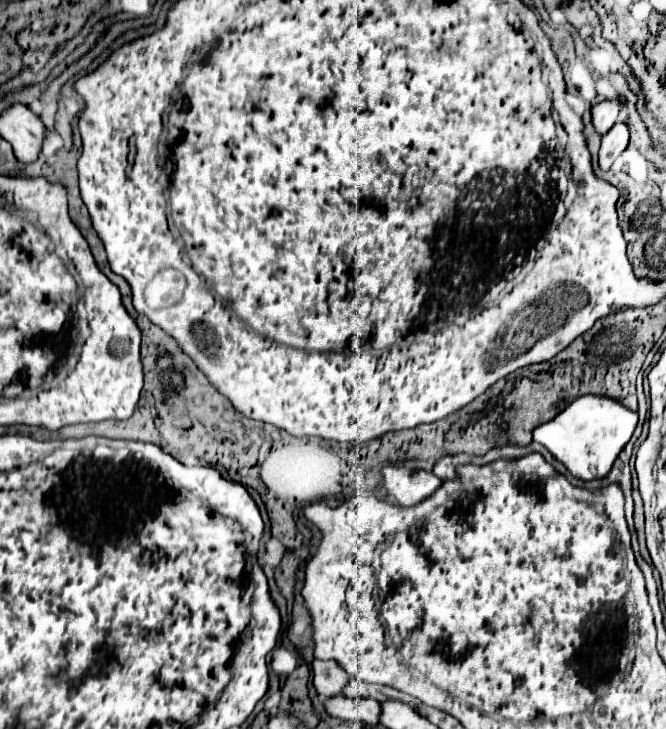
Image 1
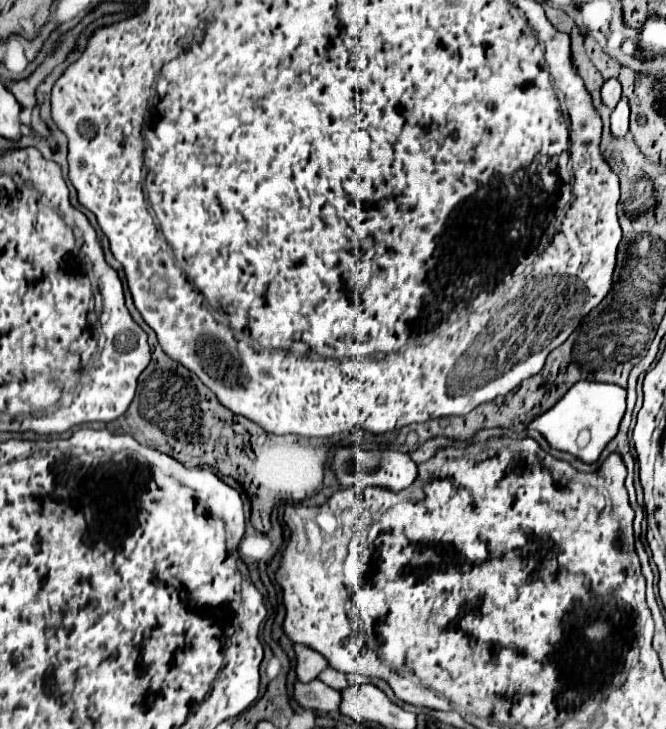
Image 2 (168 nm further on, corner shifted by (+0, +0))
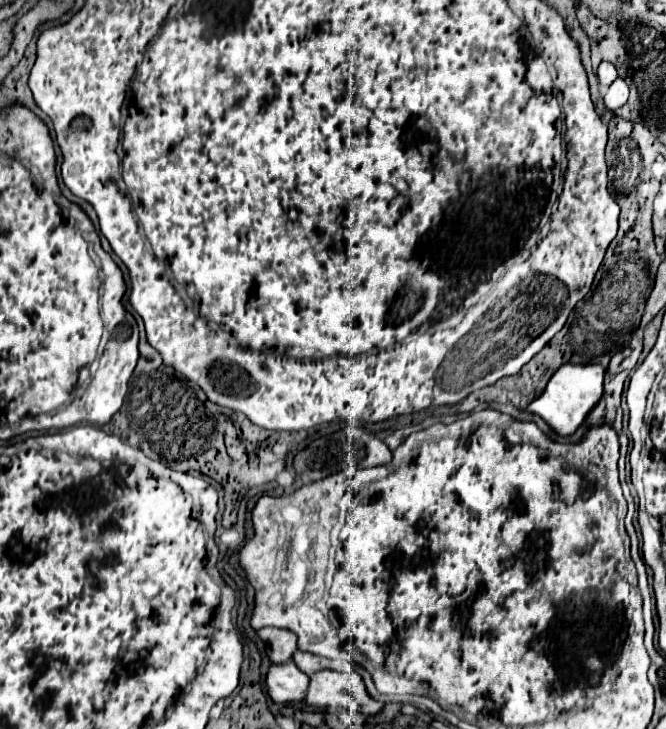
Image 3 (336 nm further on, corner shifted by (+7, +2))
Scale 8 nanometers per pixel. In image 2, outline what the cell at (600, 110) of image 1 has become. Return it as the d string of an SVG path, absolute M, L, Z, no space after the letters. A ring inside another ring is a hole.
M607 79L601 89L601 97L607 107L615 107L615 103L621 99L621 83L617 79Z

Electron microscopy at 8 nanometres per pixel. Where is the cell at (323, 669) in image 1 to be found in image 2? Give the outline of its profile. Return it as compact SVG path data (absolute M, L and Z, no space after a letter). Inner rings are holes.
M293 643L293 651L295 651L295 659L297 659L295 673L297 673L297 679L303 683L317 679L319 673L327 667L327 661L323 659L323 655L319 655L315 649Z

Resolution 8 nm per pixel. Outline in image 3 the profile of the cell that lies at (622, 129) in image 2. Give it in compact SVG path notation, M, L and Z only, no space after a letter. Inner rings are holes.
M618 79L612 83L612 87L608 87L606 95L604 95L604 103L606 103L606 109L608 111L616 111L620 109L624 103L628 101L628 85L624 79Z

